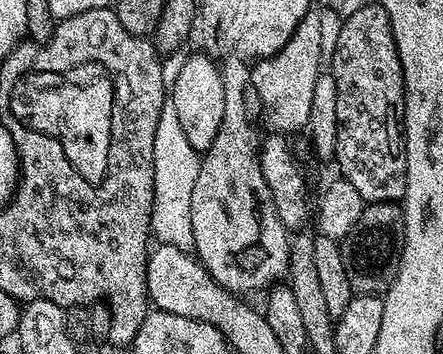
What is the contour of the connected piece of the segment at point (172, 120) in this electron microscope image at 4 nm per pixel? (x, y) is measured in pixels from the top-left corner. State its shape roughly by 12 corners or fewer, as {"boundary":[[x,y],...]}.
{"boundary":[[171,102],[154,130],[151,231],[192,248],[190,194],[201,153]]}

